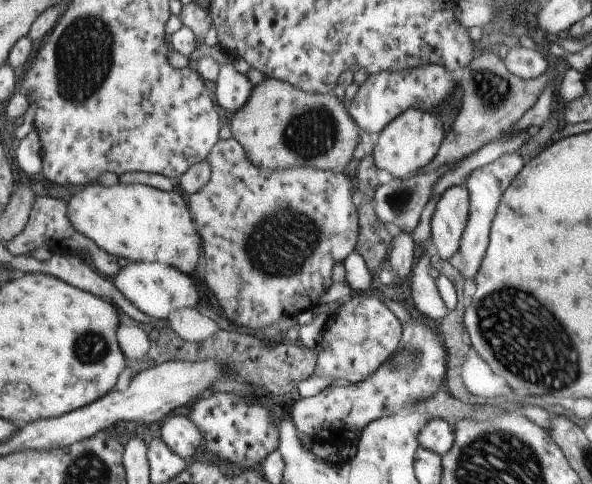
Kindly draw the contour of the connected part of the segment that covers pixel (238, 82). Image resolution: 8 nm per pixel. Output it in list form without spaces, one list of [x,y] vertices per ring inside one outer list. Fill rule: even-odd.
[[[231,63],[218,65],[218,75],[215,81],[215,98],[219,107],[225,111],[238,111],[253,91],[253,85],[246,75],[235,71]]]

